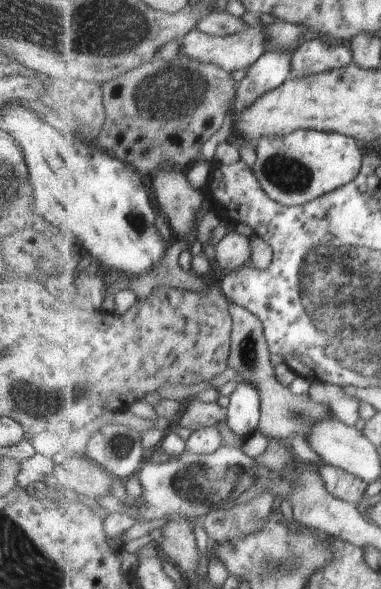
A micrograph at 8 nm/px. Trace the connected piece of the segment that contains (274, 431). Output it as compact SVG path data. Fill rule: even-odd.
M230 303L230 313L234 322L232 330L232 351L228 366L237 370L237 378L257 384L260 390L262 411L258 430L269 439L289 442L287 438L296 432L308 440L308 434L313 431L312 426L325 417L337 419L332 409L323 403L316 403L308 393L301 396L291 392L289 387L281 384L276 377L276 369L271 364L271 351L264 333L263 321L248 308Z

